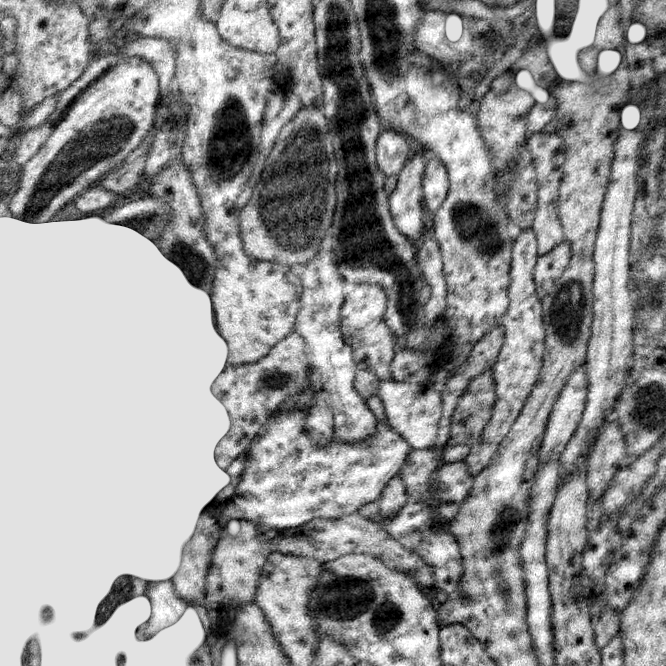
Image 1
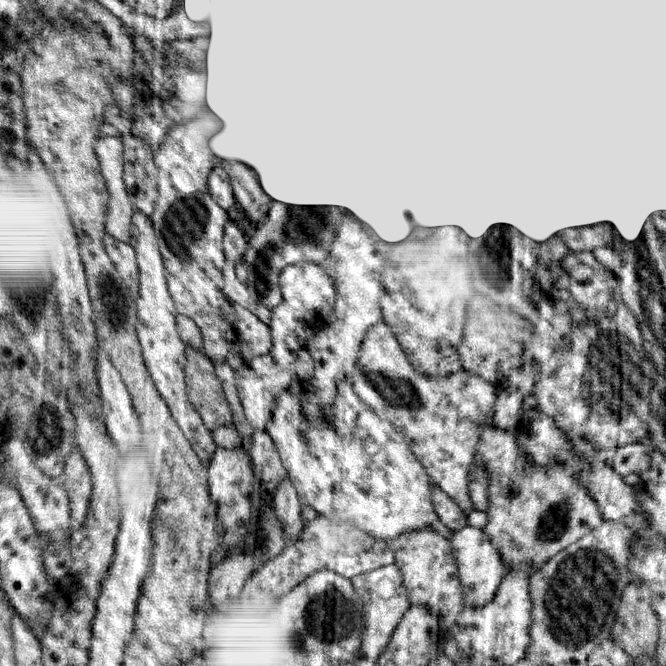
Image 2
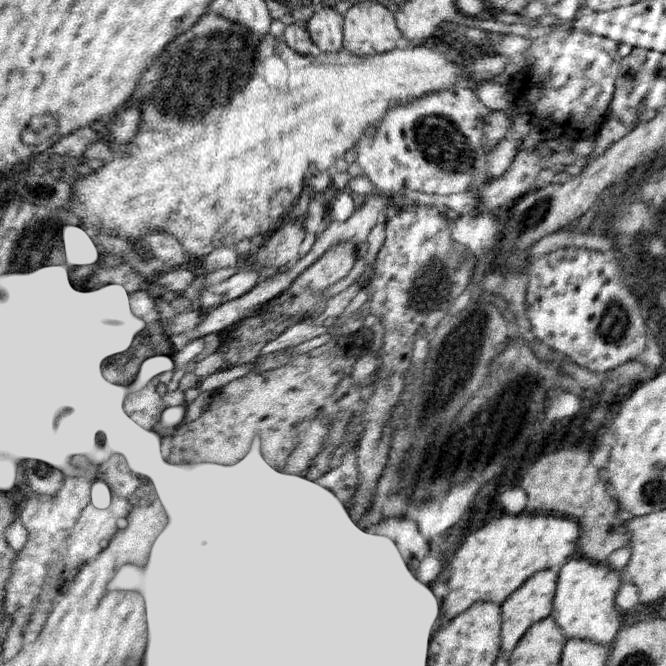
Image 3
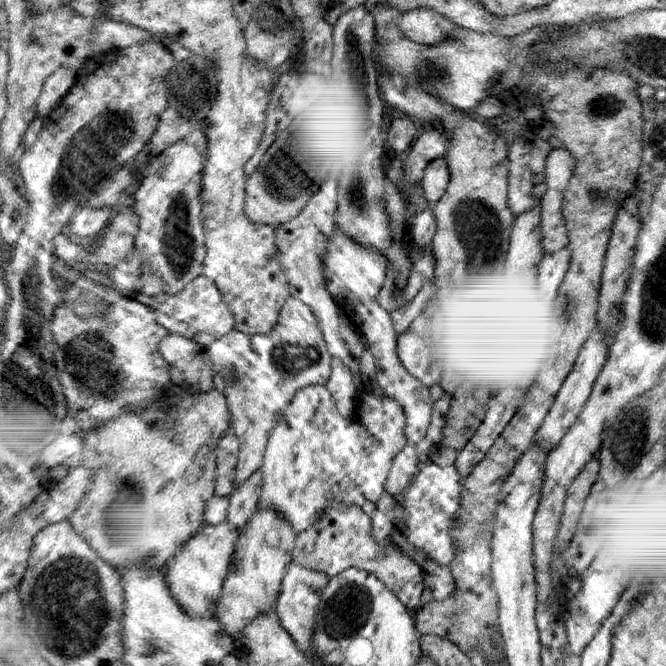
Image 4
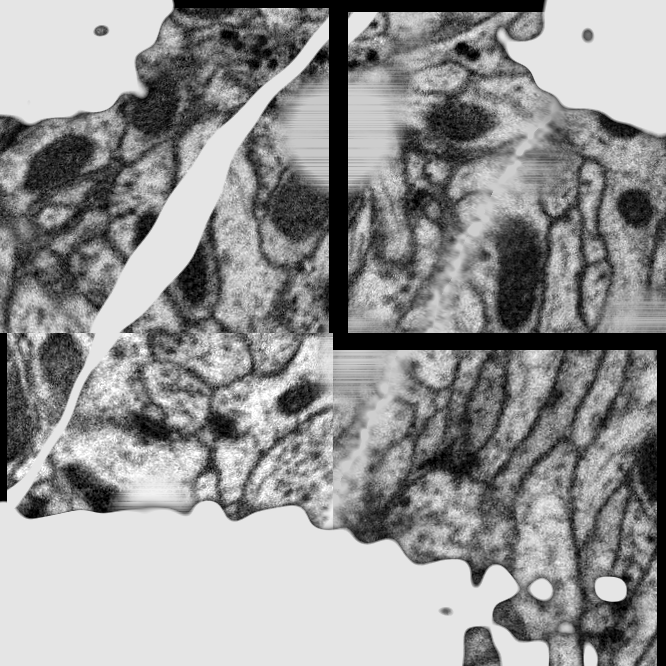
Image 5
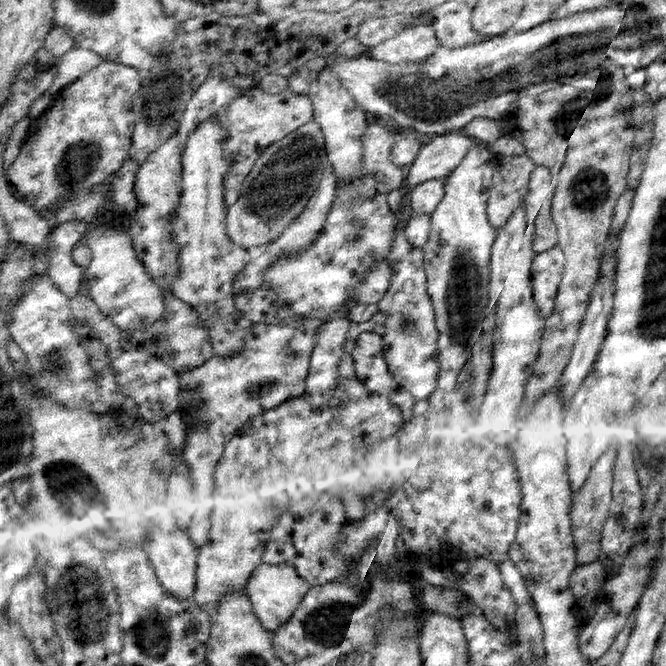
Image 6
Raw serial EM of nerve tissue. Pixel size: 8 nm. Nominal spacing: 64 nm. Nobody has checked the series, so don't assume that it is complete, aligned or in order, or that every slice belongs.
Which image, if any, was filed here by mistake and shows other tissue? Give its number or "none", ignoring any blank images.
3

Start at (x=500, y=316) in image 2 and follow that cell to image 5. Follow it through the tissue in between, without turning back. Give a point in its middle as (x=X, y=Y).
(x=216, y=351)

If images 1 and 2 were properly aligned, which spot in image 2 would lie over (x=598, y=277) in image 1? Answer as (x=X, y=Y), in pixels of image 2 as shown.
(x=76, y=265)

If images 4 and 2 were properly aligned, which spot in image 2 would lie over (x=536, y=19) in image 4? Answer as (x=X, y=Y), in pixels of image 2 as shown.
(x=123, y=9)

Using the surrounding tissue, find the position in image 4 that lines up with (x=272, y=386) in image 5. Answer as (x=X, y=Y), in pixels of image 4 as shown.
(x=262, y=339)

